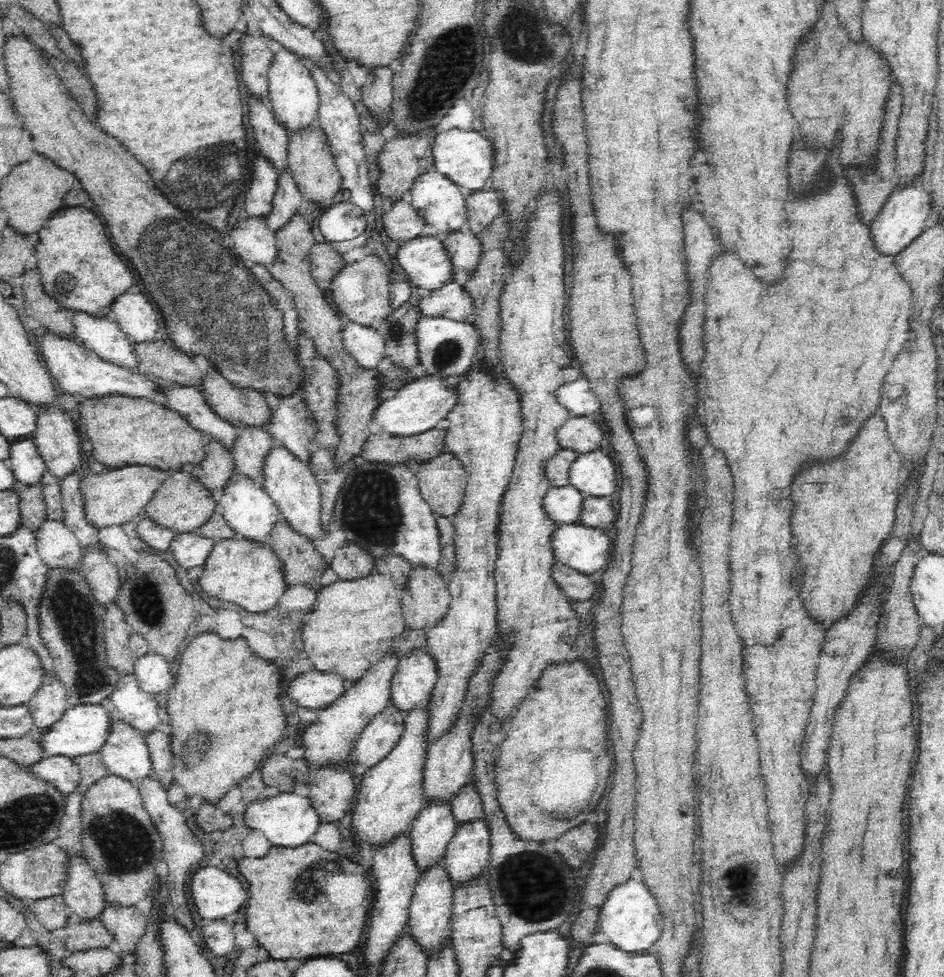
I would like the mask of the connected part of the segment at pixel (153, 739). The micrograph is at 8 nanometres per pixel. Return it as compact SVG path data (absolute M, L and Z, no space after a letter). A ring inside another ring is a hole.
M156 730L145 735L145 739L152 761L150 776L160 781L164 788L167 788L175 782L172 774L174 763L171 736Z

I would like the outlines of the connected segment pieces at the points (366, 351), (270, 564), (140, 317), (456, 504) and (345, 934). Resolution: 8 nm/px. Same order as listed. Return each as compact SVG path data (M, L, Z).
M347 320L342 328L344 349L364 369L376 369L385 357L385 341L373 327Z
M243 536L216 541L202 567L199 590L208 596L233 602L247 613L264 613L278 606L279 598L288 588L283 565L271 541L256 542Z
M122 292L110 306L108 320L116 321L132 344L154 341L158 312L144 294Z
M442 452L429 461L421 462L418 472L419 489L423 499L432 507L436 516L451 519L460 510L467 485L467 473L452 453Z
M311 841L299 848L272 847L264 858L241 858L238 861L238 868L240 868L240 874L242 874L242 876L248 880L248 884L250 884L250 888L248 888L248 890L250 890L250 898L247 900L250 906L248 906L248 912L246 912L248 930L256 936L258 946L266 948L272 958L284 960L284 958L314 958L314 956L346 954L346 952L352 952L352 950L360 944L362 934L364 934L364 926L366 926L366 918L369 918L368 914L371 912L372 903L375 899L368 872L366 872L360 864L352 862L352 860L349 860L346 856L340 856L340 852L324 850L320 845Z

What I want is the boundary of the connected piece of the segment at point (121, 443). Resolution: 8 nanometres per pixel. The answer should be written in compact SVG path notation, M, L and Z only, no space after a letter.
M107 395L101 398L88 398L78 404L79 420L84 426L84 434L92 443L94 458L106 468L118 469L128 464L147 465L160 469L179 470L182 466L199 464L204 458L205 439L207 435L196 430L180 413L168 409L161 402L146 398Z

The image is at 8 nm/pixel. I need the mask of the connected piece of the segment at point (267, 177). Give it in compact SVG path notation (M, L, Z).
M255 154L251 182L246 190L246 214L250 218L267 218L277 189L278 173L260 154Z

